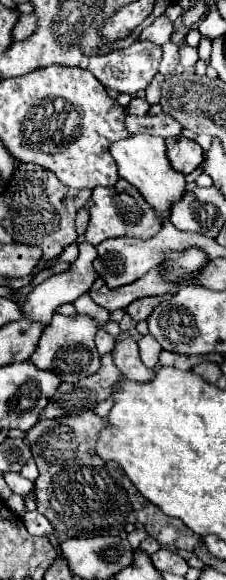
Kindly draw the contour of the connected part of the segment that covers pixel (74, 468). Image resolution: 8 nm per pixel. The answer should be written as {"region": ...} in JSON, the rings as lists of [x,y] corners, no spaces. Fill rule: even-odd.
{"region":[[[85,411],[75,417],[39,421],[27,431],[27,439],[33,443],[33,457],[39,467],[39,477],[35,481],[37,511],[45,515],[57,531],[67,533],[69,537],[117,535],[127,523],[141,523],[161,545],[185,551],[199,547],[199,535],[189,531],[189,527],[179,519],[167,517],[157,505],[147,501],[133,487],[133,483],[129,483],[117,463],[107,463],[93,453],[91,447],[95,447],[97,435],[105,425],[109,425],[105,417]]]}

